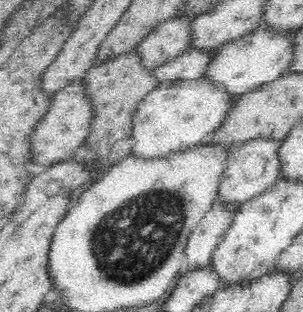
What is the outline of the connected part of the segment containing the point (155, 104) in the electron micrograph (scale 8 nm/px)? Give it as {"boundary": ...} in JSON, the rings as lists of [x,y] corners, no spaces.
{"boundary":[[[203,78],[162,83],[147,93],[133,111],[134,143],[130,151],[140,158],[161,158],[201,144],[222,123],[234,99]]]}

